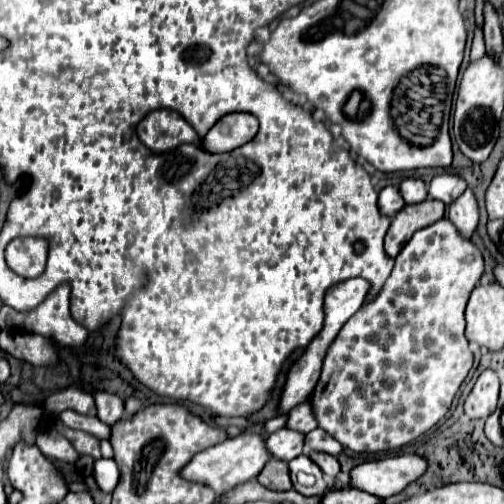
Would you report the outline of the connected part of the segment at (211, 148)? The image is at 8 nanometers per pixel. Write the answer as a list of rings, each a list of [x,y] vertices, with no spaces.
[[[237,112],[223,116],[203,138],[207,152],[231,152],[252,140],[259,130],[257,117]]]

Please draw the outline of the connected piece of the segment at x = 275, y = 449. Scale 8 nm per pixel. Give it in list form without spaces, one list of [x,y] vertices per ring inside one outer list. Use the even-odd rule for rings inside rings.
[[[283,428],[283,430],[277,430],[277,432],[267,436],[267,448],[273,454],[273,458],[289,462],[289,460],[293,460],[305,452],[303,440],[305,440],[303,432]]]

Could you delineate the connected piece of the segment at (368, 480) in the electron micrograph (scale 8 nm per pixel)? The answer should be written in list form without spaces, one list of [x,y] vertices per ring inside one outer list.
[[[407,454],[407,456],[393,456],[393,458],[363,462],[363,464],[355,466],[349,472],[349,478],[351,478],[351,486],[355,490],[363,490],[363,492],[373,494],[377,498],[389,498],[389,496],[395,496],[395,494],[403,492],[405,486],[411,484],[411,482],[415,482],[425,470],[427,470],[427,462],[421,456]]]

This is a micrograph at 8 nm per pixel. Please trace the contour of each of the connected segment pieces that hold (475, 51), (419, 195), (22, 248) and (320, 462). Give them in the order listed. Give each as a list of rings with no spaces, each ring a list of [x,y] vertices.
[[[475,28],[473,46],[471,46],[471,60],[479,60],[483,54],[485,54],[485,40],[483,40],[483,32],[481,32],[481,28]]]
[[[407,178],[401,184],[401,196],[405,200],[405,204],[419,204],[427,198],[427,186],[423,180],[419,178]]]
[[[15,238],[5,249],[5,260],[11,270],[23,278],[37,278],[47,264],[49,242],[45,238]]]
[[[309,452],[309,458],[323,470],[323,474],[333,480],[339,474],[339,462],[333,456],[327,456],[325,452]]]

